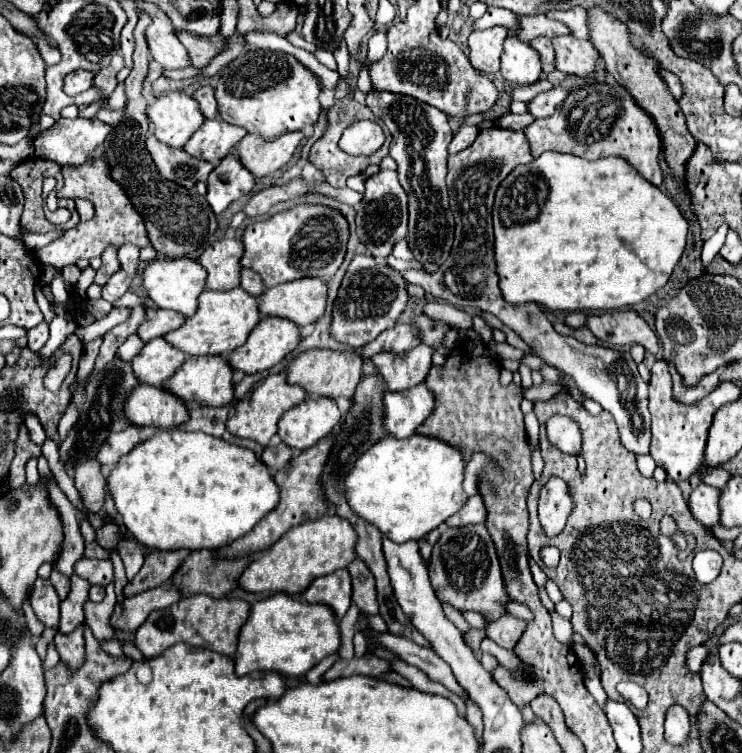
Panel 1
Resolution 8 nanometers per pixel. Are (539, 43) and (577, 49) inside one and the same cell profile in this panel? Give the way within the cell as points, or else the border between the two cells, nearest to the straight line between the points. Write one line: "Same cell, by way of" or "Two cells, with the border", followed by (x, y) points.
Two cells, with the border (551, 39), (556, 53), (556, 69)

